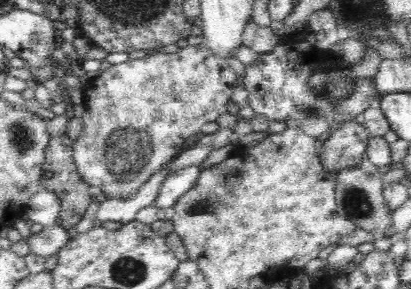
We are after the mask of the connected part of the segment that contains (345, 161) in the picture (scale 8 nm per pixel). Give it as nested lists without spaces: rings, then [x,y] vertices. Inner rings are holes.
[[[355,119],[346,120],[320,149],[322,166],[336,173],[342,168],[359,164],[365,157],[370,135]]]

